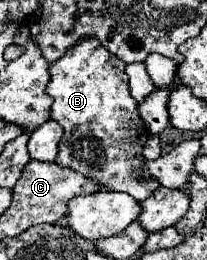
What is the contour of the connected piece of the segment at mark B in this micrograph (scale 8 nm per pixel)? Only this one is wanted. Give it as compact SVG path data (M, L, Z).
M84 39L64 57L50 63L46 93L54 99L50 117L64 129L56 163L82 173L108 191L126 191L142 203L160 189L160 183L144 173L146 159L142 151L150 133L138 117L124 67L126 63L106 51L100 41Z

